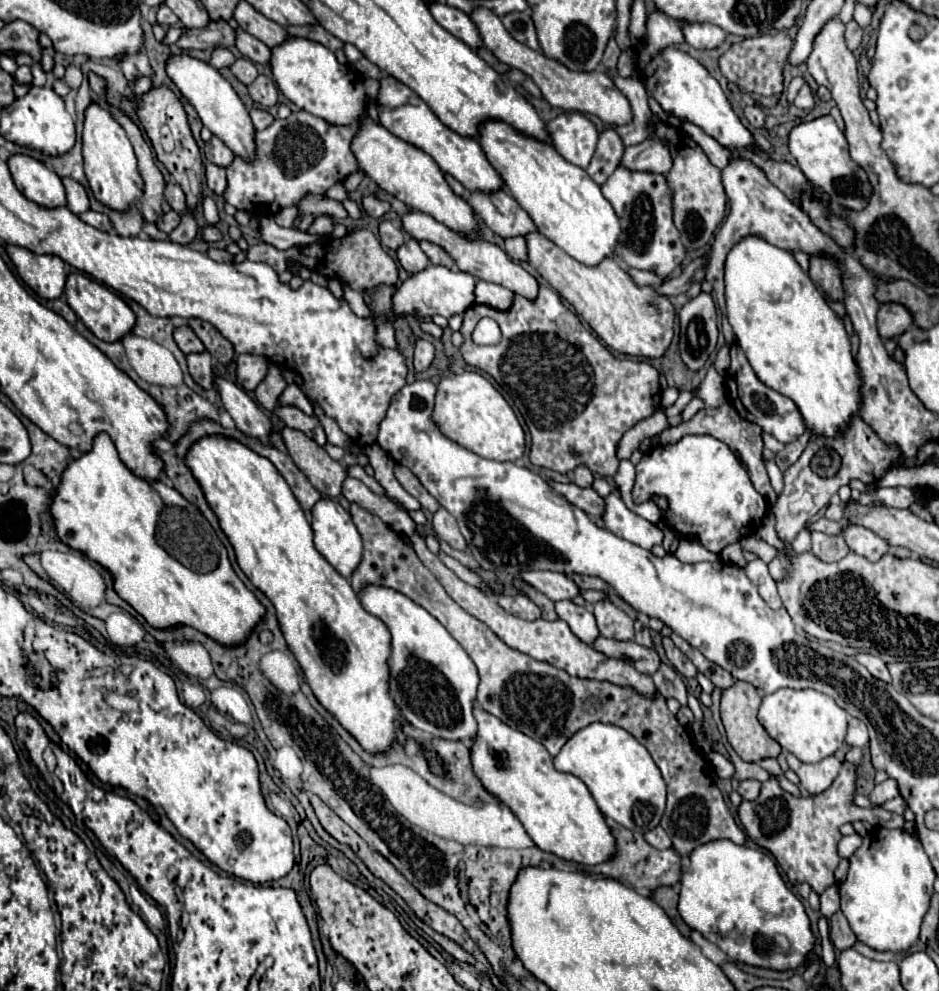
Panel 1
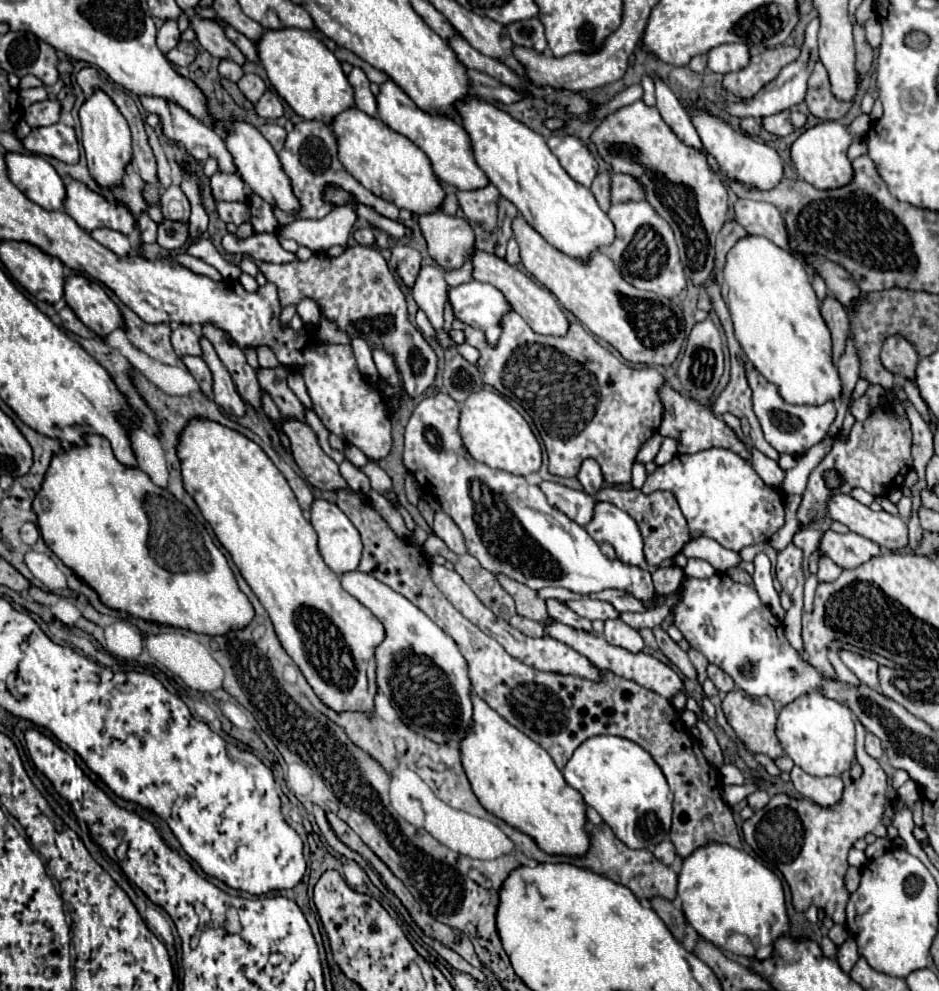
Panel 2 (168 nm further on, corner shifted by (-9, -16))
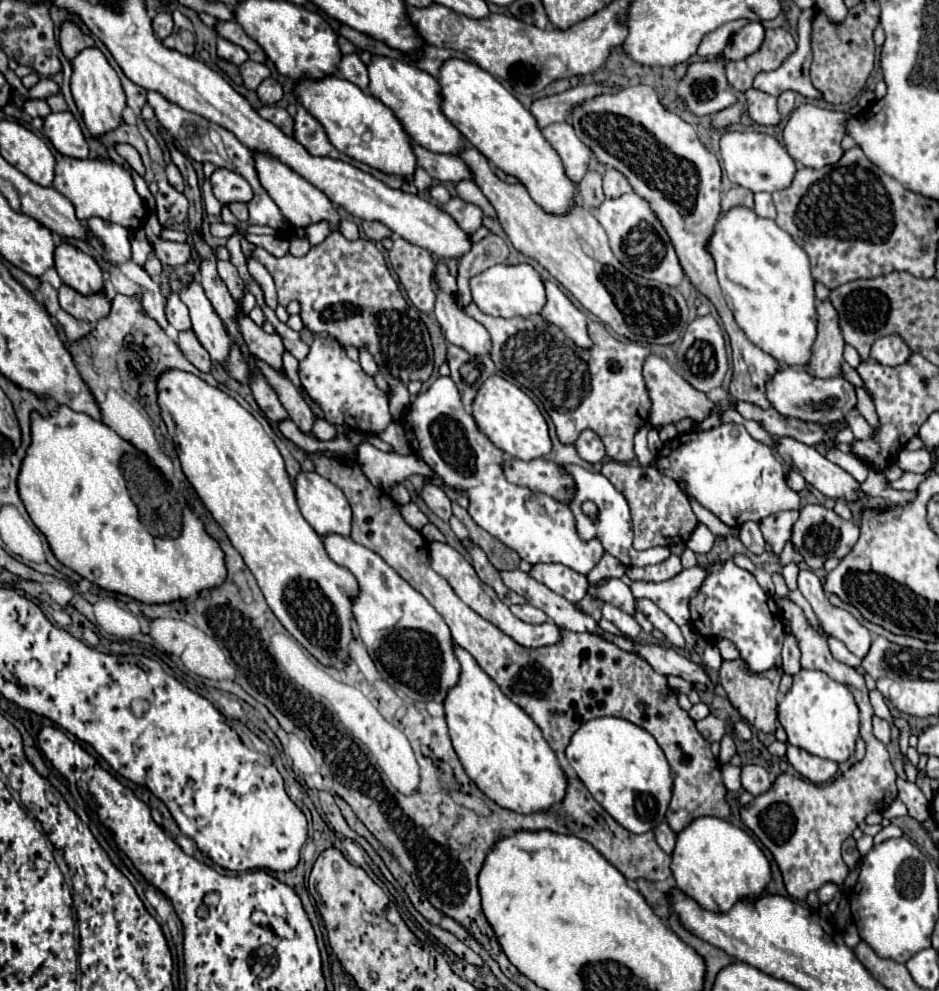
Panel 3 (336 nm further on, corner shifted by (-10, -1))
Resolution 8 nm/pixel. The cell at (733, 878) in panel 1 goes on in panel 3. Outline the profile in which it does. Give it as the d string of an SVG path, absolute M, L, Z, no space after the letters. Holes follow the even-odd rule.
M698 817L694 819L684 831L678 833L676 837L676 847L672 851L672 863L670 863L672 875L676 879L676 885L692 899L696 899L700 903L700 907L714 911L714 913L724 913L728 911L738 899L746 899L746 897L758 897L768 881L770 881L770 863L764 857L764 853L760 851L760 847L754 843L754 839L740 827L732 825L726 819L718 819L718 817Z

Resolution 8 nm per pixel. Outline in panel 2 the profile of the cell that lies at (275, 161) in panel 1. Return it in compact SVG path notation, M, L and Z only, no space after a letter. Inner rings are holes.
M303 120L299 124L295 124L293 132L287 134L285 146L281 148L281 152L277 156L281 160L281 166L283 166L285 174L291 180L293 194L299 200L299 210L297 212L283 212L277 206L273 206L273 214L275 214L277 222L279 222L279 226L291 224L295 220L321 220L321 218L325 218L335 208L335 204L327 202L325 196L323 196L327 186L335 186L335 188L341 188L341 190L349 192L359 204L365 204L365 206L373 208L379 216L385 216L389 220L397 220L399 218L399 208L395 204L385 202L383 198L379 198L373 192L369 192L367 188L363 188L345 170L345 166L339 162L339 156L337 156L337 138L335 138L333 130L327 124L317 122L317 120L313 120L313 122Z

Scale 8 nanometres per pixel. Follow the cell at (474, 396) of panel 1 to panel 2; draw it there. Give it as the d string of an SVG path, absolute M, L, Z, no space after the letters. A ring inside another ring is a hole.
M483 388L467 396L459 416L459 436L467 452L477 462L483 462L491 468L499 468L517 476L527 476L541 468L541 446L529 424L509 402L491 390Z

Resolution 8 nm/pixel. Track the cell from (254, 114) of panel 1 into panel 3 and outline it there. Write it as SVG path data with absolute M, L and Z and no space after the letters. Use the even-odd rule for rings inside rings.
M264 105L264 107L258 109L258 113L260 113L260 117L264 117L264 119L272 121L276 127L280 127L286 135L292 135L294 133L294 119L288 115L286 109L276 107L276 105L274 107Z

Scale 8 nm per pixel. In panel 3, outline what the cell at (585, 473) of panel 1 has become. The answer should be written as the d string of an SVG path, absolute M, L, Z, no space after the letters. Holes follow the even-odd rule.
M584 429L584 431L580 433L580 437L576 439L574 447L576 447L578 455L580 455L584 461L588 461L588 463L598 463L598 461L602 461L604 455L606 455L606 453L604 453L604 443L600 441L600 437L598 437L592 429Z

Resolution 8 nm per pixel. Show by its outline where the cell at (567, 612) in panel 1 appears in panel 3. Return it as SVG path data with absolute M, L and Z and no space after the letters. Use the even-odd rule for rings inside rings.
M538 563L532 565L530 575L536 581L542 581L554 593L566 597L570 603L580 603L580 599L588 593L588 577L560 563Z

